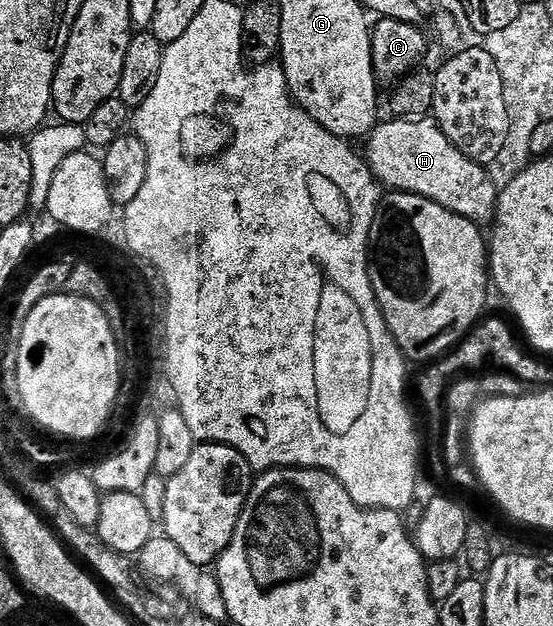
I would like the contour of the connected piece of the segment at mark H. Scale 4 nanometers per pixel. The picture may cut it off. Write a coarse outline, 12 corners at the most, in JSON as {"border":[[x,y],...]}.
{"border":[[389,118],[367,163],[386,189],[478,226],[494,177],[432,119]]}

